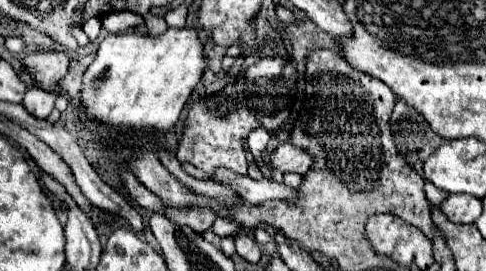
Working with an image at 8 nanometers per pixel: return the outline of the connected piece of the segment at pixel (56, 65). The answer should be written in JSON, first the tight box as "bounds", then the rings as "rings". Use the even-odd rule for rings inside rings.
{"bounds":[26,53,68,89],"rings":[[[40,53],[30,55],[26,59],[26,67],[34,71],[34,79],[42,83],[42,89],[46,89],[46,83],[62,83],[62,79],[68,73],[68,55],[66,53]]]}

